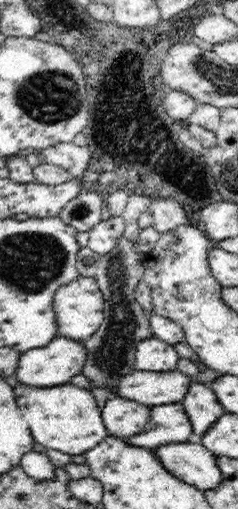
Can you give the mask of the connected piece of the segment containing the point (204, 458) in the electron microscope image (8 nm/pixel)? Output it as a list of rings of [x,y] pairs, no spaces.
[[[176,442],[154,449],[154,454],[174,477],[202,492],[216,489],[222,483],[216,456],[200,443]]]

